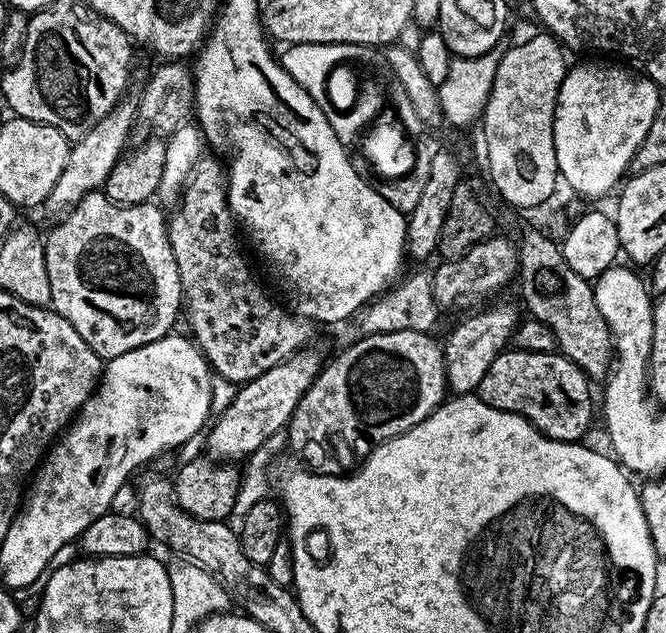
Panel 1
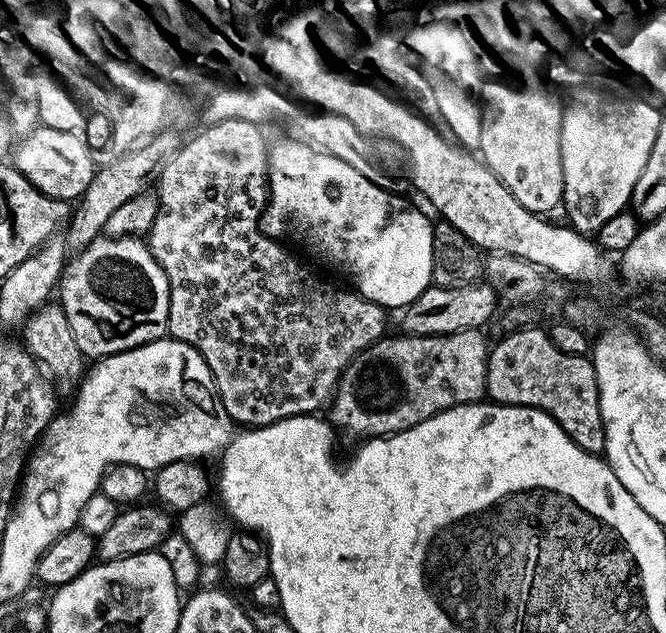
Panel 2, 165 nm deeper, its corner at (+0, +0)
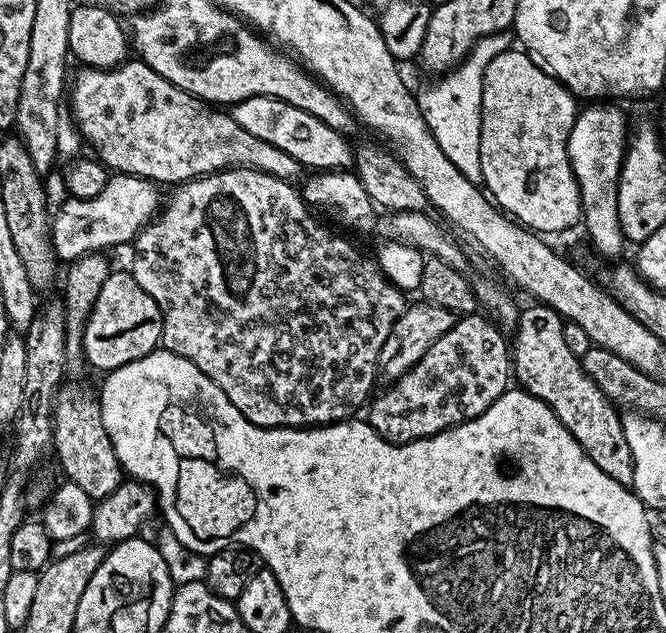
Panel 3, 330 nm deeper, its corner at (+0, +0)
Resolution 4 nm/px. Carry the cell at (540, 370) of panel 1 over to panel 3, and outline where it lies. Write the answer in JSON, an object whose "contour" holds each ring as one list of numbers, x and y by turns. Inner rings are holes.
{"contour":[[532,302,529,305,528,309,525,307,521,311,520,317,516,320,514,329,516,337,511,337,510,340,510,372,515,383,546,406,550,406,552,413,560,419,562,426,566,426,568,433,580,443,590,462,594,462,594,466,598,466,602,474,610,474,614,482,631,486,634,482,634,456,630,454,630,446,626,442,621,413,616,413,619,412,617,405,613,404,606,394,602,394,594,378,586,374,581,357,570,354,562,334,564,317,546,304]]}

